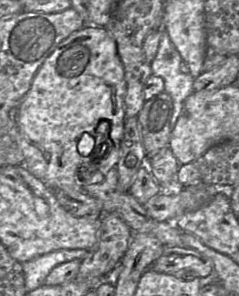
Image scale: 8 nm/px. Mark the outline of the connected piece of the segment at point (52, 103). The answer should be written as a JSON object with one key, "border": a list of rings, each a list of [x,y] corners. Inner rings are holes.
{"border":[[[87,24],[84,28],[74,32],[65,40],[60,42],[54,51],[45,59],[36,75],[34,76],[31,87],[23,100],[21,101],[16,111],[16,130],[19,137],[19,146],[23,154],[23,166],[33,176],[41,180],[49,188],[61,188],[64,190],[82,190],[82,182],[84,178],[96,179],[103,177],[112,168],[116,167],[120,159],[121,142],[124,137],[124,126],[125,126],[125,94],[126,94],[126,81],[125,72],[122,61],[118,54],[117,45],[114,38],[106,30],[105,27],[98,27],[93,24]],[[84,134],[89,134],[91,138],[96,138],[96,135],[105,135],[104,146],[95,145],[92,150],[93,154],[84,156],[79,152],[80,141]]]}

